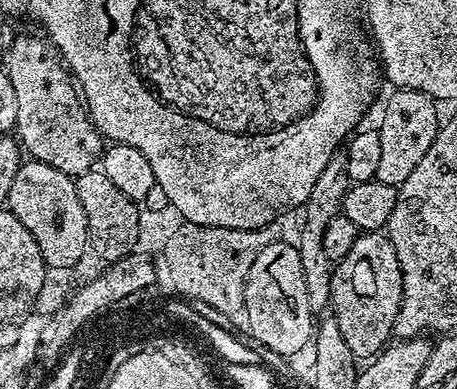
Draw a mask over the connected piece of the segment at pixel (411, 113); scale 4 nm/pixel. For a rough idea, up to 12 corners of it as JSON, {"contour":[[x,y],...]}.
{"contour":[[401,88],[383,112],[375,179],[398,186],[439,133],[436,101]]}

